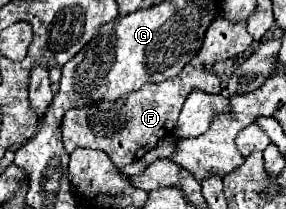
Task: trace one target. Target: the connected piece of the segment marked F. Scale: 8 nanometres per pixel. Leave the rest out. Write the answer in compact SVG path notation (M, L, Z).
M188 63L176 77L162 83L148 83L142 89L128 93L120 101L100 101L84 109L70 109L60 125L64 151L72 153L76 147L102 149L110 155L116 167L126 167L138 161L146 151L156 147L164 137L172 133L186 95L196 87L206 89L208 93L222 91L220 79L214 73L196 69Z

